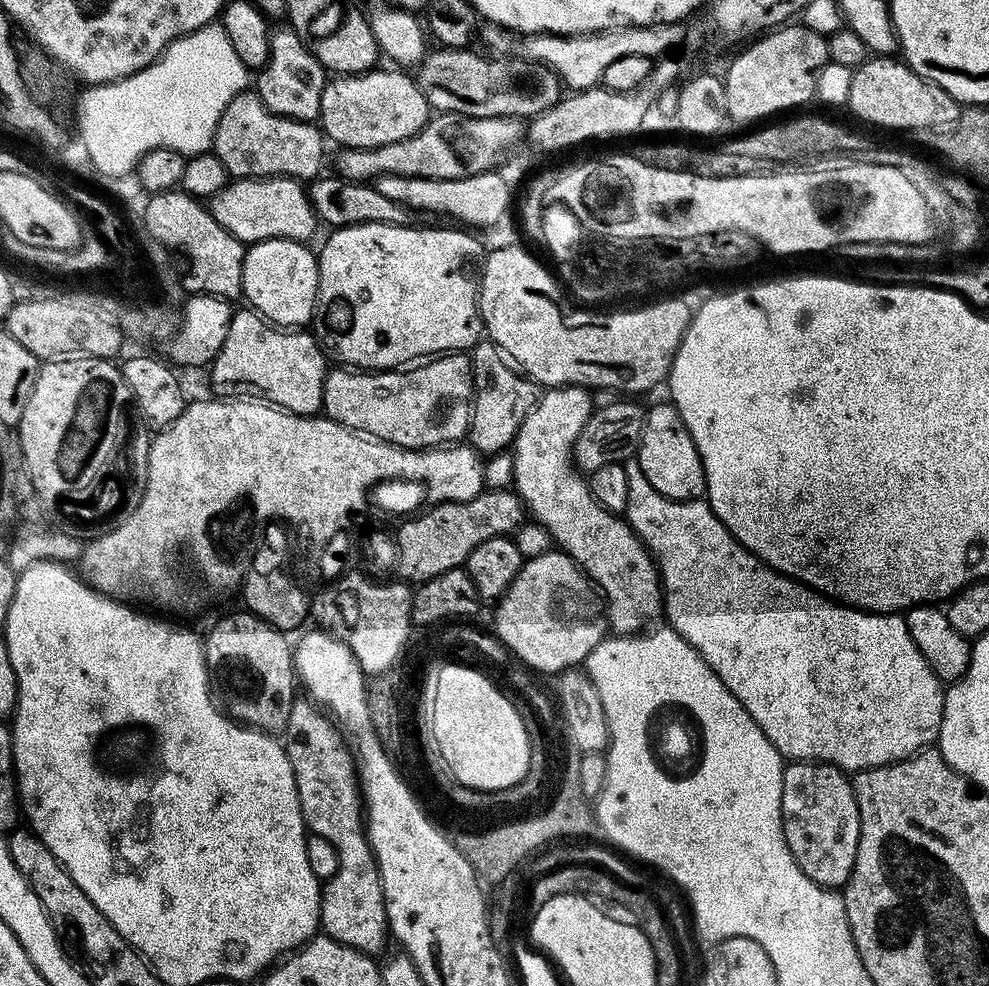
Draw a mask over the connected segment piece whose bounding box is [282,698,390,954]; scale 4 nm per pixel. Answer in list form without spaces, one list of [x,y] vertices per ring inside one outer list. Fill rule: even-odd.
[[[300,698],[293,703],[282,743],[294,770],[305,829],[311,835],[328,839],[330,846],[338,850],[338,870],[334,878],[323,881],[320,893],[323,935],[359,952],[377,954],[390,940],[388,915],[376,856],[368,841],[353,749],[337,721],[308,698]]]

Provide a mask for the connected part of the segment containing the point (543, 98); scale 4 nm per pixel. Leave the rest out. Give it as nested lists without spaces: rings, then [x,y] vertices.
[[[437,47],[437,52],[429,51],[420,61],[414,72],[416,85],[422,90],[429,109],[437,113],[453,112],[466,114],[470,118],[514,118],[521,122],[531,121],[533,116],[541,116],[550,110],[562,98],[562,81],[556,73],[544,64],[535,64],[532,60],[515,58],[493,58],[491,55],[479,56],[476,52],[468,52],[467,47]]]

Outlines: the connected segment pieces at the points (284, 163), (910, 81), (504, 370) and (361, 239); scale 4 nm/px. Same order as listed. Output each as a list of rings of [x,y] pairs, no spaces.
[[[245,90],[222,110],[211,151],[226,166],[229,177],[237,180],[290,176],[293,180],[311,182],[325,171],[324,144],[326,137],[315,123],[276,116],[255,91]]]
[[[876,56],[865,59],[859,68],[851,73],[850,94],[846,105],[860,120],[877,124],[880,128],[929,128],[954,122],[962,111],[959,100],[954,99],[942,86],[923,80],[912,71],[903,59]]]
[[[481,339],[471,349],[470,359],[476,396],[472,400],[472,421],[468,427],[467,443],[481,454],[503,452],[515,441],[528,411],[540,400],[541,385],[525,376],[516,367],[513,356],[493,340]]]
[[[356,224],[328,232],[328,241],[318,248],[320,285],[314,335],[331,359],[333,356],[336,362],[356,370],[396,370],[425,358],[471,349],[481,339],[478,285],[486,247],[478,237],[471,236],[476,234],[456,226],[418,227]]]

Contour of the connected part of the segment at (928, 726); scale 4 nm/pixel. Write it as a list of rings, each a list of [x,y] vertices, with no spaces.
[[[628,462],[624,464],[626,479],[630,486],[630,502],[626,519],[628,525],[640,535],[641,542],[647,546],[660,569],[660,582],[664,589],[663,615],[668,615],[667,623],[678,635],[690,642],[694,650],[722,678],[722,686],[746,706],[746,714],[758,722],[762,734],[770,738],[772,745],[780,751],[780,755],[788,762],[801,760],[815,760],[822,764],[835,764],[843,768],[849,774],[863,772],[866,768],[881,768],[884,764],[894,764],[898,760],[907,760],[915,756],[917,752],[935,745],[940,738],[940,727],[944,717],[944,693],[942,681],[930,670],[926,658],[914,646],[914,638],[910,638],[910,630],[906,626],[903,615],[891,612],[866,612],[853,608],[847,604],[841,604],[827,596],[823,592],[809,588],[799,580],[791,580],[781,572],[776,572],[767,564],[761,564],[760,560],[750,550],[746,550],[726,530],[726,526],[716,515],[712,508],[703,499],[699,500],[668,500],[650,482],[646,482],[646,474],[642,474],[639,464]]]

